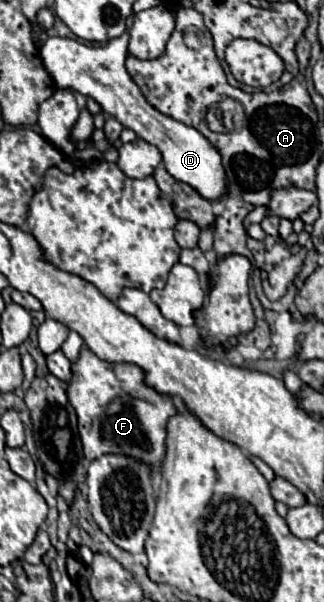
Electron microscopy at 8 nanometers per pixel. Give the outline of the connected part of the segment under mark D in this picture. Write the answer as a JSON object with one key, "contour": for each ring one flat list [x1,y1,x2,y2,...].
{"contour":[[128,33,114,41,108,41,102,47,86,47,74,39,48,37,40,47,40,57,46,71,60,89,72,89,80,95,92,97,106,115,118,119,126,129,132,129,138,137,154,145,162,153,162,163,166,171,174,179,194,185,194,189,198,189,198,193,202,193,202,197,210,201,222,197,226,193,226,179,222,173,220,153,208,143,208,139,200,131,158,113,142,97,142,91,132,81,124,65,128,55,126,47]]}

